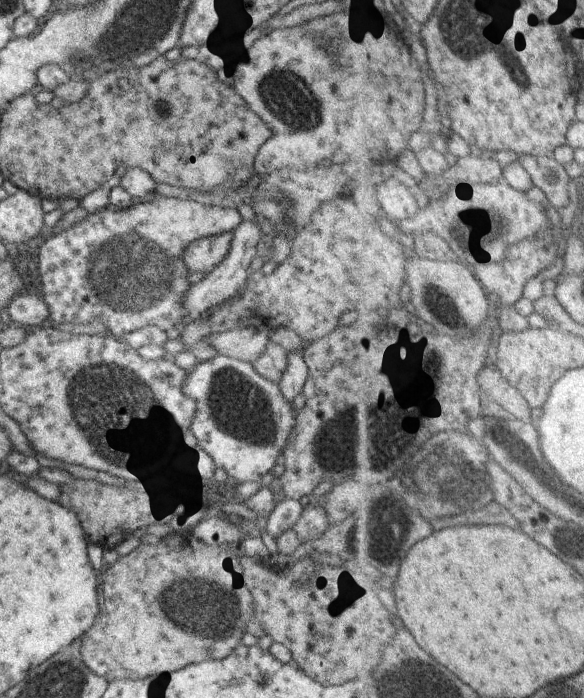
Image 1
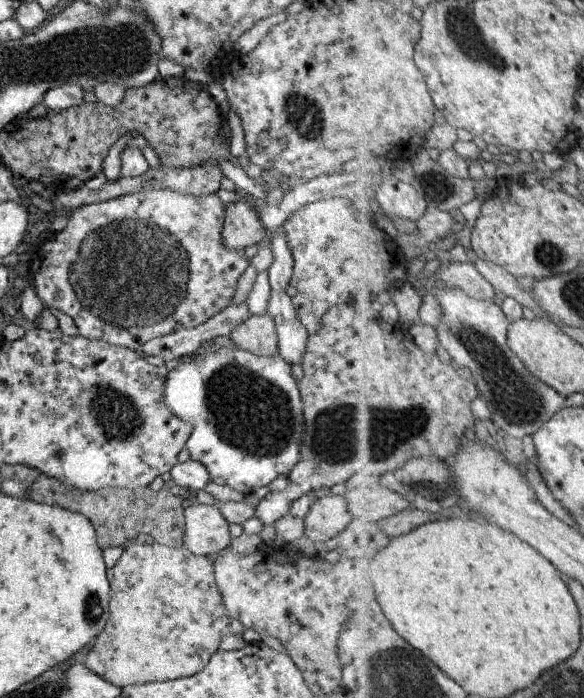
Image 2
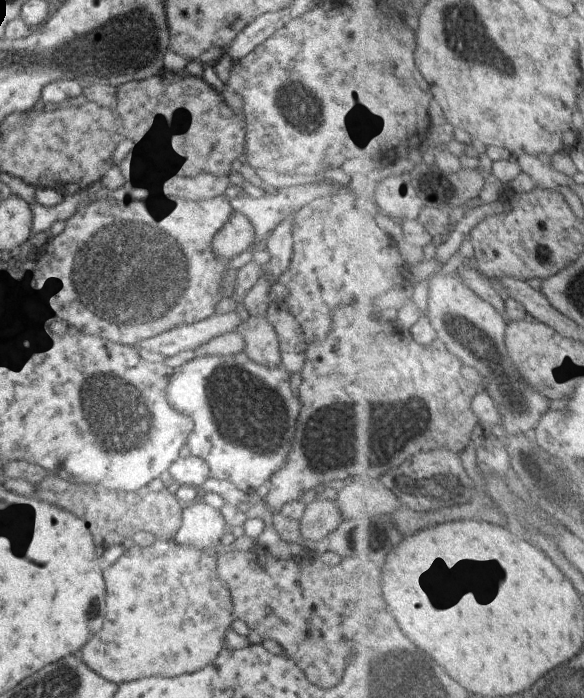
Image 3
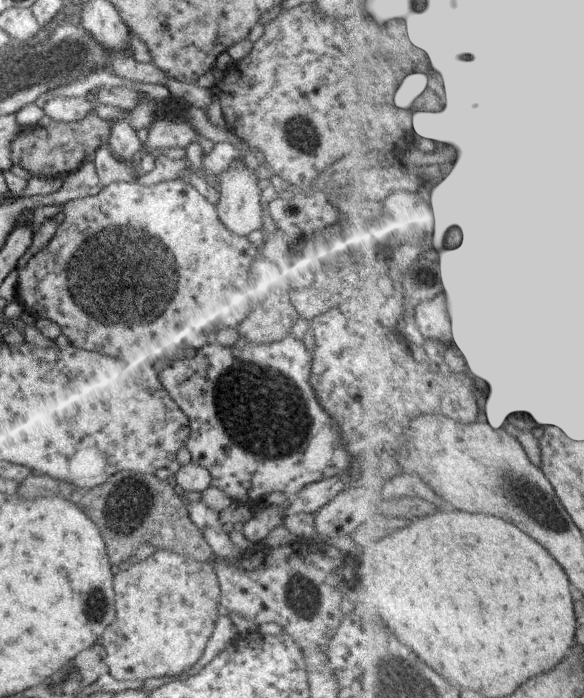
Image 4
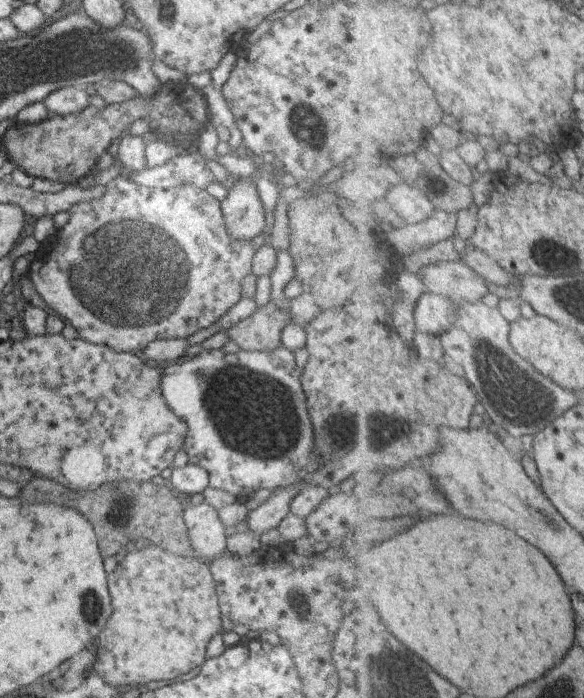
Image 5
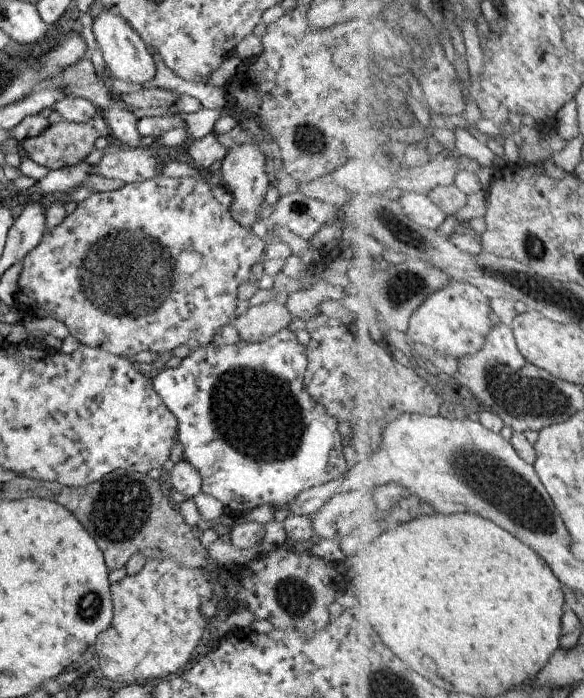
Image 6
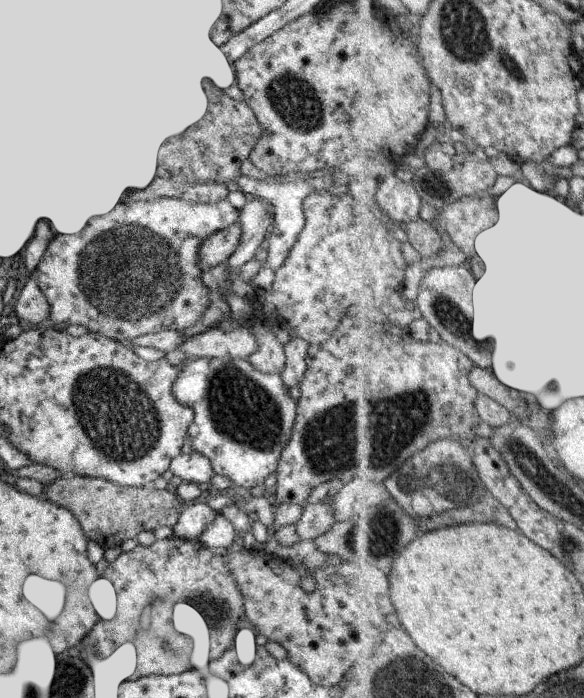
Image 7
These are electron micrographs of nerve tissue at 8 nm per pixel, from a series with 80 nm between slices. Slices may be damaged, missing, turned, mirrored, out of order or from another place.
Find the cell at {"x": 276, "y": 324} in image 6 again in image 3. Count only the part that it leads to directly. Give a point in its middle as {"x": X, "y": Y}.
{"x": 260, "y": 341}

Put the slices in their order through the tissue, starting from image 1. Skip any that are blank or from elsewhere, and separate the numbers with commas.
1, 7, 3, 2, 5, 4, 6

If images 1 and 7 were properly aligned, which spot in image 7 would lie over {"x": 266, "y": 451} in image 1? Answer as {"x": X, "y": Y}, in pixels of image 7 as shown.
{"x": 266, "y": 451}

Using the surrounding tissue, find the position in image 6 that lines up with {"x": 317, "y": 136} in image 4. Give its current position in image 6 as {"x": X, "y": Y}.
{"x": 323, "y": 133}

